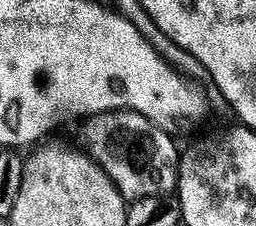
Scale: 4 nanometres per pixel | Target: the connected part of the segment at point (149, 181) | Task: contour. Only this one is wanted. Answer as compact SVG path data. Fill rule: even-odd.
M108 110L92 115L93 122L93 150L91 156L107 172L107 176L115 184L115 188L124 196L126 203L143 200L143 196L159 196L173 194L177 189L177 159L179 146L176 146L174 135L163 128L159 128L147 116L134 110Z

